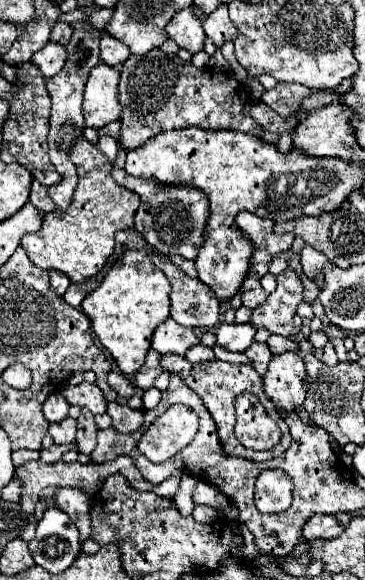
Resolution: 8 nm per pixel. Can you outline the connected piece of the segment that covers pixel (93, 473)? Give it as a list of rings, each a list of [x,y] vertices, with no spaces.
[[[117,457],[117,459],[113,459],[113,461],[109,461],[109,463],[101,463],[101,465],[95,465],[95,463],[89,463],[89,465],[81,465],[81,463],[65,463],[65,461],[57,461],[57,463],[45,463],[45,461],[29,461],[29,463],[25,463],[23,467],[17,467],[17,477],[21,479],[21,483],[23,483],[23,497],[21,497],[21,507],[25,509],[25,513],[33,513],[33,509],[35,509],[35,505],[37,505],[37,495],[41,493],[41,489],[45,489],[45,487],[49,487],[49,485],[57,485],[57,487],[75,487],[75,489],[81,489],[83,493],[87,493],[89,497],[93,497],[95,493],[97,493],[97,489],[101,489],[101,483],[105,483],[105,479],[109,477],[109,475],[115,475],[115,473],[119,473],[119,475],[123,475],[127,481],[129,481],[129,485],[133,487],[133,489],[137,489],[137,491],[153,491],[153,493],[157,493],[157,495],[161,495],[161,497],[169,497],[169,499],[173,499],[175,495],[177,495],[177,491],[179,491],[179,483],[181,483],[181,471],[175,471],[167,481],[163,481],[163,483],[159,483],[159,485],[153,485],[153,483],[149,483],[149,481],[145,481],[143,477],[141,477],[141,473],[137,471],[137,467],[133,465],[133,461],[129,459],[129,457]]]

